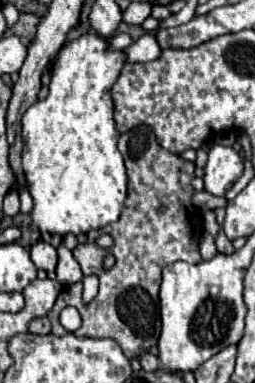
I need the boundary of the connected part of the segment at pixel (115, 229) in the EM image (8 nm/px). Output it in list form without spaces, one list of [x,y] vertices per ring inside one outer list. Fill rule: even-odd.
[[[134,127],[128,133],[120,135],[118,141],[118,151],[124,157],[126,169],[128,169],[128,197],[122,209],[122,215],[116,223],[106,225],[104,229],[94,229],[90,233],[86,233],[86,243],[78,243],[78,247],[72,251],[76,261],[82,267],[84,275],[96,275],[100,279],[100,291],[96,295],[96,299],[90,305],[82,305],[80,295],[82,295],[82,281],[64,287],[64,291],[58,295],[54,307],[48,313],[48,319],[52,323],[52,333],[54,335],[66,335],[68,331],[62,327],[60,323],[60,313],[64,307],[76,307],[80,311],[82,317],[82,325],[80,329],[74,331],[76,337],[110,337],[114,339],[124,355],[128,359],[140,355],[142,351],[154,347],[158,343],[158,335],[160,335],[160,305],[158,305],[158,289],[160,289],[160,275],[162,269],[174,261],[190,261],[190,263],[198,263],[202,261],[200,253],[198,253],[198,243],[202,237],[202,215],[200,211],[192,205],[192,217],[200,217],[200,233],[194,233],[194,227],[190,229],[190,195],[194,193],[194,189],[190,189],[190,181],[194,179],[194,163],[184,161],[180,155],[174,155],[166,149],[162,149],[156,143],[154,133],[150,131],[150,127]],[[164,205],[166,211],[158,213],[158,207]],[[102,233],[110,233],[114,237],[114,245],[110,249],[100,249],[94,239]],[[112,255],[116,259],[114,267],[106,269],[104,267],[104,259]]]

